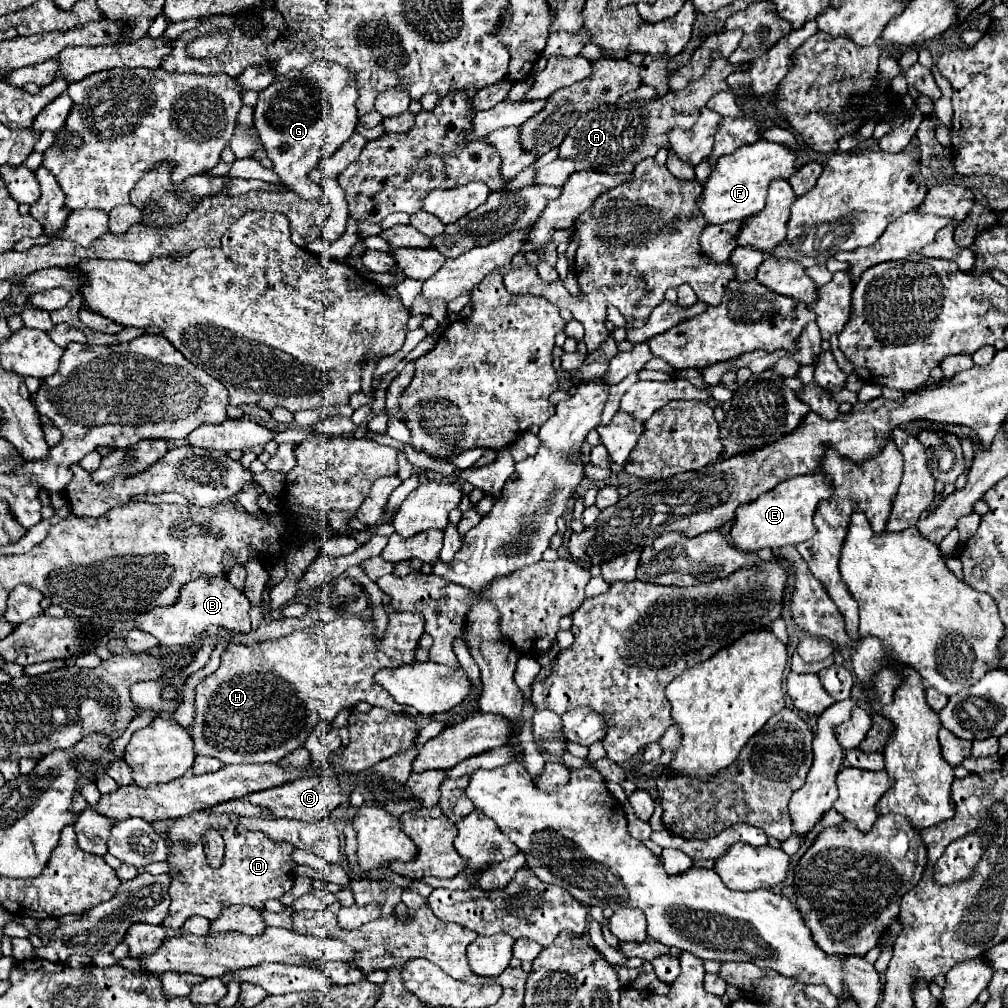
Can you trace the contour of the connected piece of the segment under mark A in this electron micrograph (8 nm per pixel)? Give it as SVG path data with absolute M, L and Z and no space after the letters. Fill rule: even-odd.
M712 58L708 72L696 82L690 82L684 90L668 92L664 98L656 94L650 86L640 86L638 90L632 90L624 96L620 96L614 104L602 104L600 108L588 112L584 118L580 118L566 134L564 142L558 146L560 158L570 158L576 162L578 168L606 172L606 174L630 174L636 160L654 156L660 148L668 148L666 132L674 126L680 126L684 130L692 128L696 122L696 116L702 106L706 106L712 92L722 92L730 88L724 84L726 76L732 74L742 66L728 64L726 58Z

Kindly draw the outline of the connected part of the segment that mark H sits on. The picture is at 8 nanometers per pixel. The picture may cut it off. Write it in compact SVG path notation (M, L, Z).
M392 612L382 644L374 644L374 622L362 616L340 614L334 622L314 624L306 630L292 632L288 636L256 642L256 644L234 644L222 654L220 668L206 676L196 686L194 702L194 724L190 736L194 740L194 752L200 756L218 758L222 764L266 764L280 762L292 750L304 746L308 734L322 720L334 720L334 716L356 702L368 702L370 706L386 708L390 712L404 712L392 696L374 682L374 674L380 668L396 668L414 660L414 648L424 632L424 618L414 612Z

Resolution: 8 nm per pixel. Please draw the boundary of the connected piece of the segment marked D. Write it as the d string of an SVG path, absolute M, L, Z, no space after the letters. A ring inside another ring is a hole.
M200 810L200 812L192 812L188 816L180 816L180 818L166 818L166 820L156 820L152 822L152 828L156 830L158 836L164 838L166 846L168 846L168 876L172 880L170 884L170 898L172 898L172 904L170 904L170 912L168 916L164 918L164 926L170 926L170 928L180 928L184 924L184 920L188 916L204 916L208 920L216 920L216 916L220 916L220 912L232 904L248 904L248 906L254 906L254 908L262 908L266 900L270 898L280 898L282 894L290 892L292 890L292 884L294 884L294 868L296 868L296 862L292 860L292 852L296 850L296 846L292 848L292 844L286 844L286 842L276 842L272 838L268 838L264 832L252 832L252 830L244 830L244 832L238 832L238 818L236 814L210 814L206 810ZM212 820L222 820L224 828L222 830L222 836L224 836L224 844L226 844L226 850L224 850L224 866L222 870L208 870L208 862L206 862L206 856L204 856L204 850L202 850L202 840L200 836L204 834L204 830L208 830L210 826L214 826Z

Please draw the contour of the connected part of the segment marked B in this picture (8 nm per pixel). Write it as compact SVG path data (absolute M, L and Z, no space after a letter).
M212 576L212 578L196 578L180 588L180 598L172 606L158 606L148 612L136 616L136 628L152 634L158 638L160 646L174 648L174 646L188 646L200 640L200 634L206 632L210 626L232 628L232 630L250 630L250 600L244 596L242 590L234 588L226 576Z

